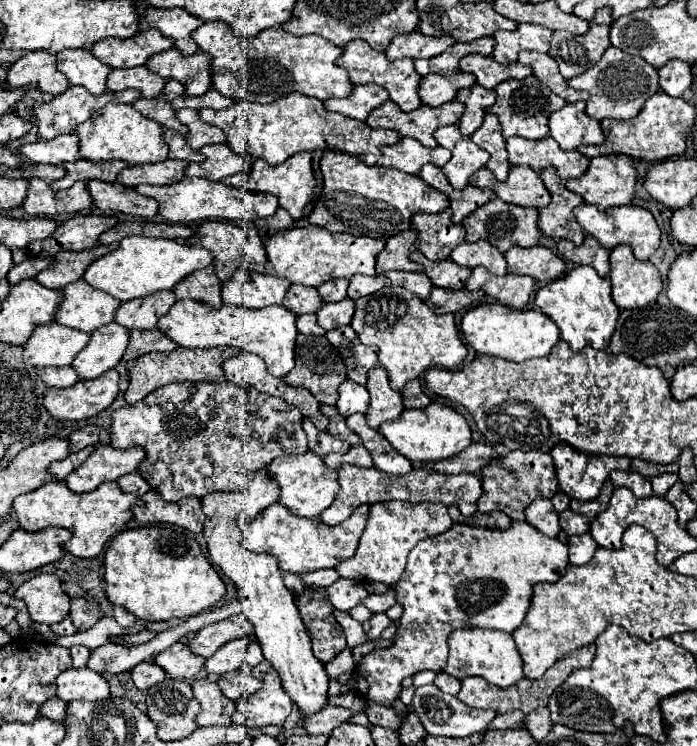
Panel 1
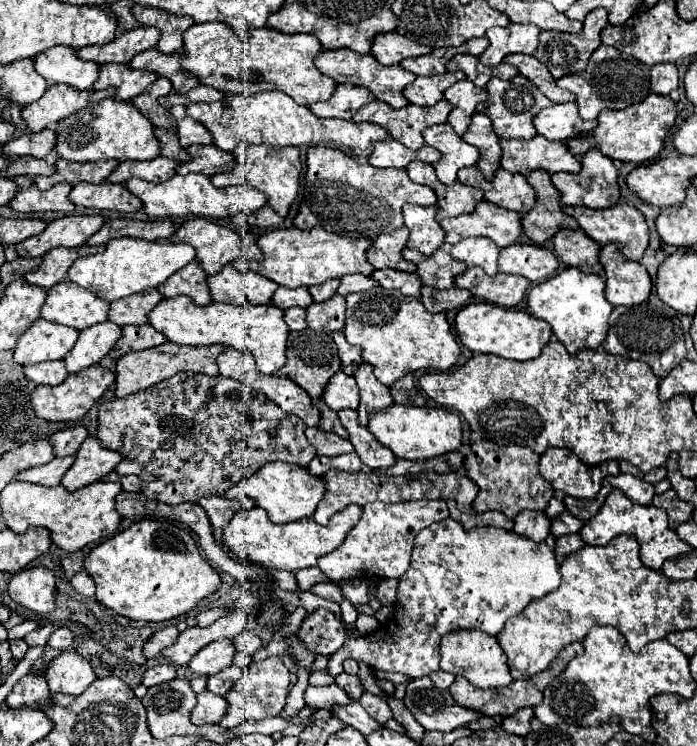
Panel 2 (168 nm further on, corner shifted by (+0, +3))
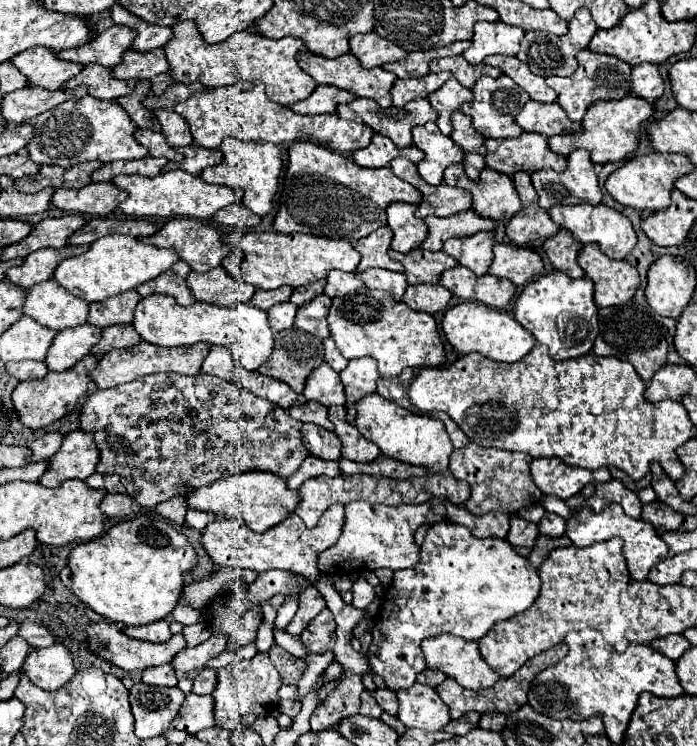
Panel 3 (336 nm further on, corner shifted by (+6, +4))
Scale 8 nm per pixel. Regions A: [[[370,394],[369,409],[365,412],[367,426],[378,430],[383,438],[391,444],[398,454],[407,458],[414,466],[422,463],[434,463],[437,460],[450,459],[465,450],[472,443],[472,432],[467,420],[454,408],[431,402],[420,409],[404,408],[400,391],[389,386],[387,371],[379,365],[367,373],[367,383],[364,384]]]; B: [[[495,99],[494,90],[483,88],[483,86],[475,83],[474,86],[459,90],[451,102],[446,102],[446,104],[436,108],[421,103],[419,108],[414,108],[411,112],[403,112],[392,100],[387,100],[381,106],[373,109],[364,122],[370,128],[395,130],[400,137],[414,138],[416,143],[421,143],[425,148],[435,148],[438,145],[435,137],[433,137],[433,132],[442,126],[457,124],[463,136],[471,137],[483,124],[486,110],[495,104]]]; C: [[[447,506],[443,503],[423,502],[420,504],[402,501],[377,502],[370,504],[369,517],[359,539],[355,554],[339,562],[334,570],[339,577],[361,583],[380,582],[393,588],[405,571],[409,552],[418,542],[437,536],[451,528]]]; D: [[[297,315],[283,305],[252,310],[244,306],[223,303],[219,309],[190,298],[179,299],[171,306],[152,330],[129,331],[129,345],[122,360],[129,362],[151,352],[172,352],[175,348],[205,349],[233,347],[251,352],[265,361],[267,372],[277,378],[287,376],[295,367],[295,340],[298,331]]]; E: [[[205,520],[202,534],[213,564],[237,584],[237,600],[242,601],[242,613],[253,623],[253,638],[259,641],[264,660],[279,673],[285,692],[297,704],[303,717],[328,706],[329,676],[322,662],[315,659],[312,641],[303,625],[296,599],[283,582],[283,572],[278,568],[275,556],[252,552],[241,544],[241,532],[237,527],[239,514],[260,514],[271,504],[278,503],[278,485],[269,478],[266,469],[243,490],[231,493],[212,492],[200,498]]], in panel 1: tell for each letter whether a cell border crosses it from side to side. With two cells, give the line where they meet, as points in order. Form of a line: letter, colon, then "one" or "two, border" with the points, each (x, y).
A: two, border (404, 408), (396, 419), (385, 421), (378, 429)
B: two, border (454, 100), (458, 100), (464, 106), (457, 123)
C: one
D: two, border (155, 327), (167, 336), (178, 346)
E: one

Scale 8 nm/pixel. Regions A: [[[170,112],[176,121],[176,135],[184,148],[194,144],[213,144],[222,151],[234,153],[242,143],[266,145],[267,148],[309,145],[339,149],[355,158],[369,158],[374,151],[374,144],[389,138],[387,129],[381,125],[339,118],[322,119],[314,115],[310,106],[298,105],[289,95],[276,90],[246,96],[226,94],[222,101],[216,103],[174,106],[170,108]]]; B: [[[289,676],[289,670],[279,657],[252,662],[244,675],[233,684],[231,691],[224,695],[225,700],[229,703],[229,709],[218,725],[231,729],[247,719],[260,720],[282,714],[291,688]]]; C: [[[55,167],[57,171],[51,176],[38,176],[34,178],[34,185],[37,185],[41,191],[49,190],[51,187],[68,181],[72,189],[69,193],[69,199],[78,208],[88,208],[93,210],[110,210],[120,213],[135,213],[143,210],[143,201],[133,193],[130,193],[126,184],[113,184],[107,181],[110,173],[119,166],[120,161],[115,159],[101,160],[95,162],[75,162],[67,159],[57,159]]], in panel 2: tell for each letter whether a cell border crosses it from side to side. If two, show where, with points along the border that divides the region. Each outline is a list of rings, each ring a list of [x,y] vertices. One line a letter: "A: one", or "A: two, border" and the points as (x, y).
A: two, border (186, 106), (185, 111), (208, 130), (212, 136), (213, 143)
B: one
C: two, border (106, 180), (97, 183), (81, 181), (72, 186)

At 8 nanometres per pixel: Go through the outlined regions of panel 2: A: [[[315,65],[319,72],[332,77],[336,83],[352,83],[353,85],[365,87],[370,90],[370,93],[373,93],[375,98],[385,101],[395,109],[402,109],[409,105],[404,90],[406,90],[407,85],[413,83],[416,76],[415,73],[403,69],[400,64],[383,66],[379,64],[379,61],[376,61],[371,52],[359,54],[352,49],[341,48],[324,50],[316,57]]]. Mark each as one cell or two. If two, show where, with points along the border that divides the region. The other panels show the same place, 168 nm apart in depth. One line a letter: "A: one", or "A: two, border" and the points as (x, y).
A: one

